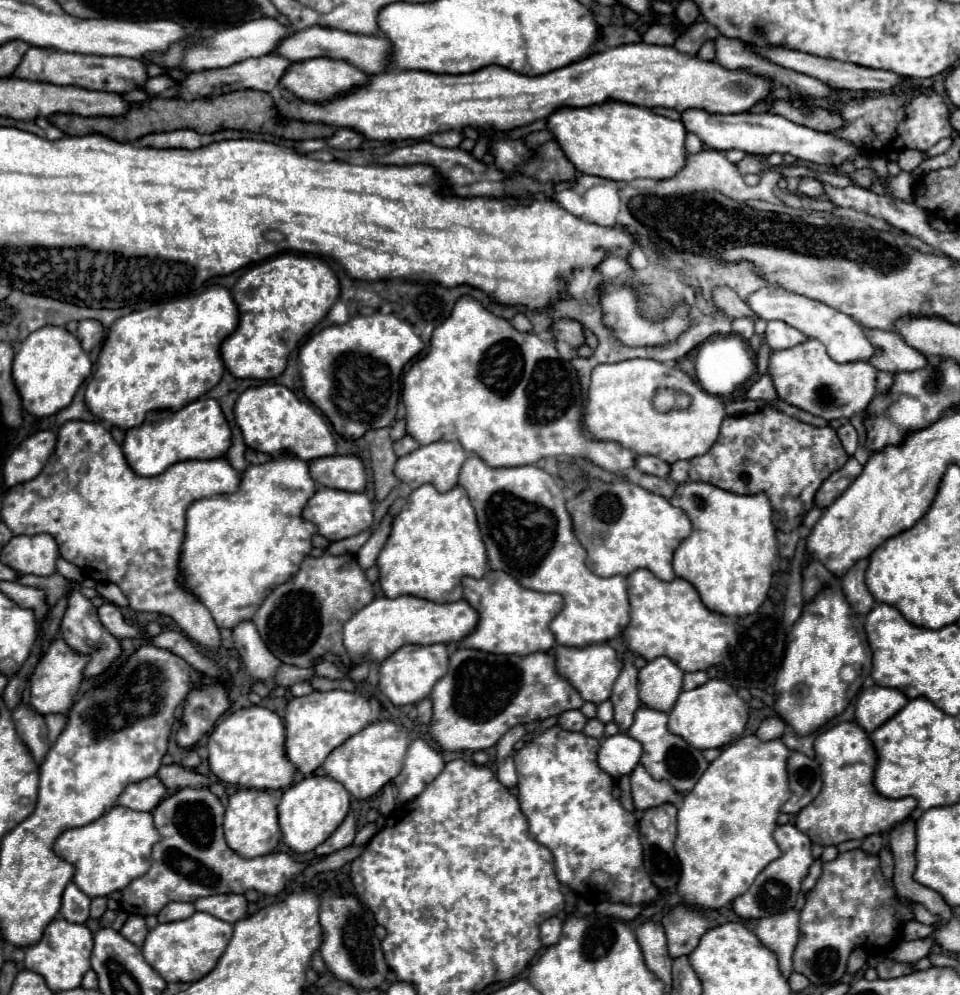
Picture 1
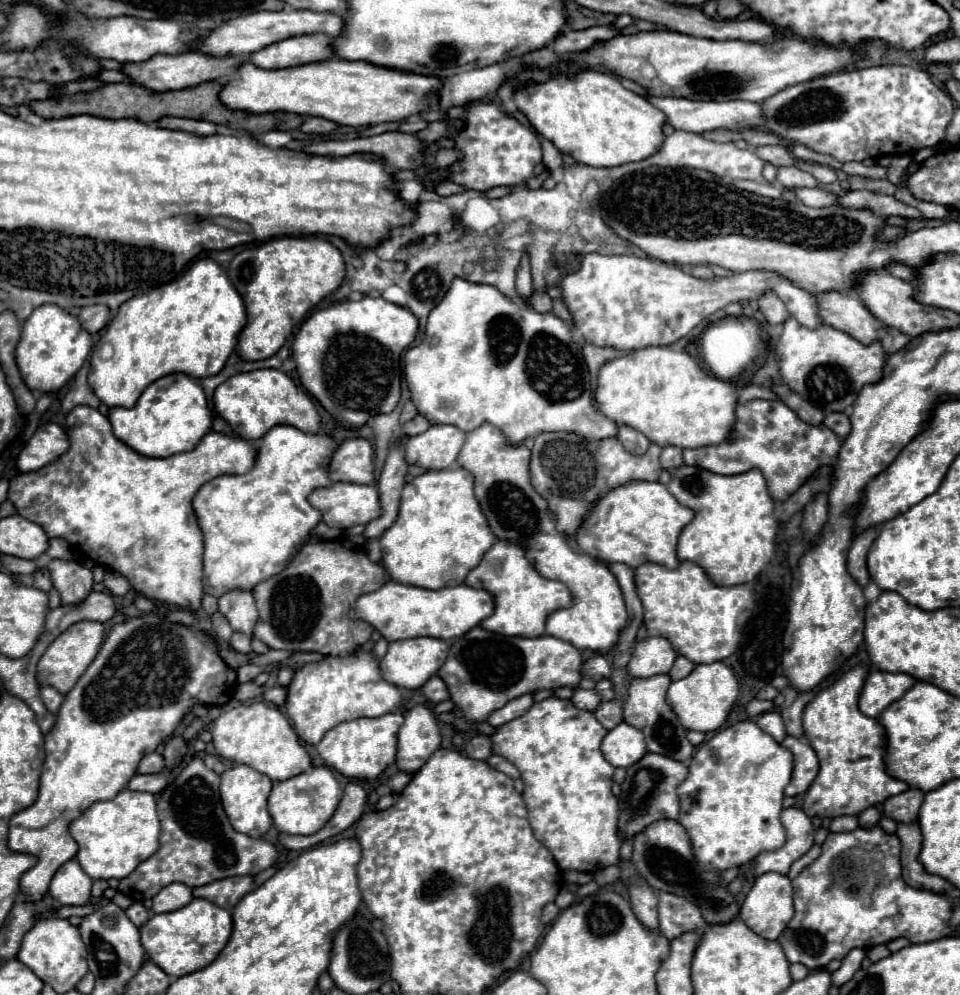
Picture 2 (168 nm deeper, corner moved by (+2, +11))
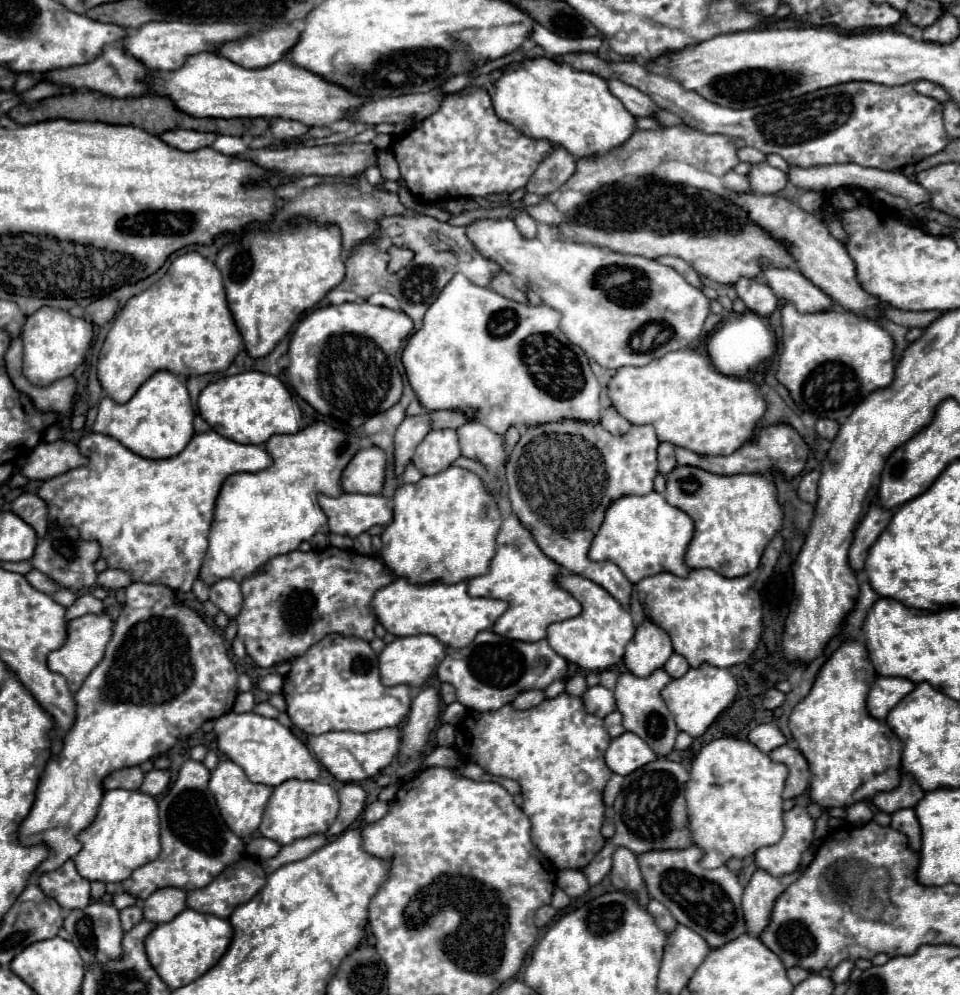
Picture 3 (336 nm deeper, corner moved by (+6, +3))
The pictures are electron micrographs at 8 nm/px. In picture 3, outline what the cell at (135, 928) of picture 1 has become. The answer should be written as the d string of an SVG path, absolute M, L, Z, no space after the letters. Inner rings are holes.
M136 905L134 907L126 907L120 911L120 921L122 921L122 929L124 931L130 931L134 925L138 925L142 921L142 909L138 909Z

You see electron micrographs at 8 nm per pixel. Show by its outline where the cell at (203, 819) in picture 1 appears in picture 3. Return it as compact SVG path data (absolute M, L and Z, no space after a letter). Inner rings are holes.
M188 759L180 767L178 779L158 801L162 853L158 859L138 867L126 881L122 881L122 891L148 899L154 891L164 887L178 887L184 891L200 889L218 877L226 867L242 859L246 845L222 821L214 795L208 791L208 781L210 771L202 763Z

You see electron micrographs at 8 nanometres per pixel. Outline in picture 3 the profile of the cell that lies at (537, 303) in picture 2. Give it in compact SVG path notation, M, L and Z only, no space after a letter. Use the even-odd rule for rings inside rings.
M498 273L498 275L492 279L492 289L494 289L496 293L500 293L502 297L512 299L512 301L516 301L516 303L524 303L524 305L530 303L528 297L526 297L526 291L522 291L520 287L516 287L516 285L512 283L512 275L508 275L508 273Z

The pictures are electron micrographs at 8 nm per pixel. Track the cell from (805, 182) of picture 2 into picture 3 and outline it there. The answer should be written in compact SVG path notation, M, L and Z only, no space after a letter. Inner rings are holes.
M768 163L752 165L750 171L750 185L756 193L778 193L786 187L788 175L776 167L770 167Z

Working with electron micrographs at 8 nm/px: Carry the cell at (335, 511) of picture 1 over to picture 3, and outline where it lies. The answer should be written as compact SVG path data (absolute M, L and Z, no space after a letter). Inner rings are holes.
M344 493L340 497L318 495L318 503L328 517L328 527L336 535L356 537L372 525L388 525L392 511L382 495Z

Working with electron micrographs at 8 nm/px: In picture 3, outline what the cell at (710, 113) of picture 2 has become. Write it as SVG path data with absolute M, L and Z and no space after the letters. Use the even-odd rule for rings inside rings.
M610 77L608 79L608 87L610 91L624 103L624 107L634 115L634 117L648 117L648 119L658 119L664 113L664 107L660 103L656 103L650 95L646 95L644 91L616 79Z

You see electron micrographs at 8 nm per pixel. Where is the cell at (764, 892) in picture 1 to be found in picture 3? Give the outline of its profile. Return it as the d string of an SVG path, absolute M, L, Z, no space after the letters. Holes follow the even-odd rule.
M792 807L784 813L784 837L770 847L762 847L754 855L758 869L782 877L794 873L800 865L802 853L810 847L814 839L814 819L804 807Z

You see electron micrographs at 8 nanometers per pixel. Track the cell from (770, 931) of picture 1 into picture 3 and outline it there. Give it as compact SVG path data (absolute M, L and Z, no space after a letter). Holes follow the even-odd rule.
M760 869L754 871L742 897L746 933L754 937L760 937L764 933L764 929L770 925L776 899L788 889L790 883L798 879L800 873L802 871L798 869L786 877L770 877L766 871Z

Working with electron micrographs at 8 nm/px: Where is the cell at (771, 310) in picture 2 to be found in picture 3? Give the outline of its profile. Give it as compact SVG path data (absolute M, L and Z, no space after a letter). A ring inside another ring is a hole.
M740 279L734 289L738 291L738 297L744 301L744 305L760 317L770 317L778 307L776 295L764 283L756 283L754 279Z

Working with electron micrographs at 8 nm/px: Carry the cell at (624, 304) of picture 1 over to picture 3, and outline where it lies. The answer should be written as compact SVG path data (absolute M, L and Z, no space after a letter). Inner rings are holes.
M478 219L468 227L468 237L484 257L500 263L506 273L518 277L524 285L536 291L542 297L544 305L558 311L560 329L566 333L566 337L570 337L570 341L574 341L586 353L586 357L592 357L598 365L606 369L620 369L624 365L642 367L648 365L652 359L662 357L664 353L684 349L702 333L702 325L712 313L712 299L708 299L702 289L686 283L686 279L676 269L660 265L658 261L646 257L630 257L614 253L610 249L590 247L572 241L558 241L552 237L536 237L534 241L524 241L514 221L510 219ZM648 323L662 323L670 329L670 337L652 351L634 351L630 345L632 335Z

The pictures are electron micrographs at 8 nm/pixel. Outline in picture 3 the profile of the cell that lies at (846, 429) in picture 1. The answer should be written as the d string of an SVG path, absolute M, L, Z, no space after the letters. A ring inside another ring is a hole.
M818 419L816 421L816 433L820 437L828 439L828 441L832 441L838 435L838 429L840 429L840 425L836 421L832 421L832 419Z

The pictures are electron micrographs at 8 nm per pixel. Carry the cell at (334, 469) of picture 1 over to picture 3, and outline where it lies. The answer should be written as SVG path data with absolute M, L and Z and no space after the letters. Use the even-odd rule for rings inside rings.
M378 447L360 449L342 471L342 489L348 493L380 493L384 485L386 455Z

